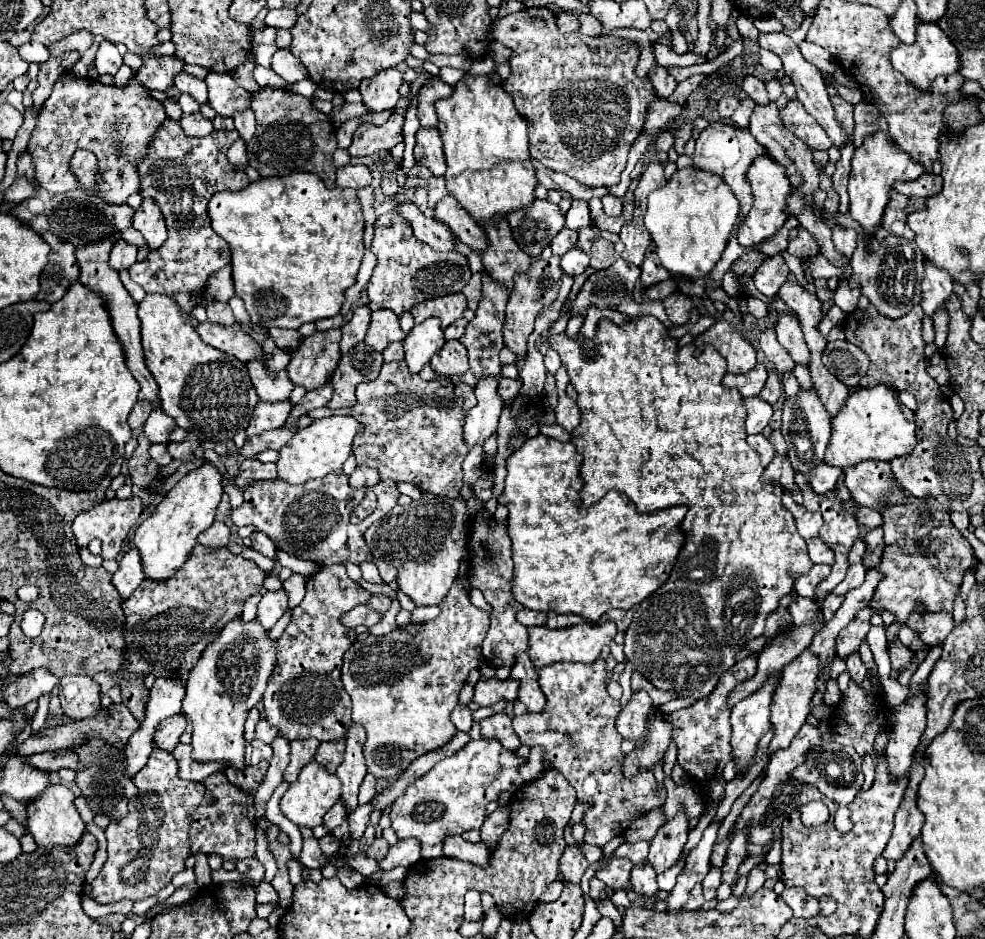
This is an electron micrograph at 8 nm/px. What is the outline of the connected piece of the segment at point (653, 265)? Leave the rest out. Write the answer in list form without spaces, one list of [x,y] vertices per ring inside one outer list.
[[[650,244],[648,250],[646,250],[644,264],[642,264],[642,276],[640,276],[640,282],[642,282],[644,288],[648,288],[648,286],[658,284],[658,282],[662,282],[662,280],[666,280],[666,278],[670,278],[670,272],[664,270],[664,266],[658,262],[654,244]]]

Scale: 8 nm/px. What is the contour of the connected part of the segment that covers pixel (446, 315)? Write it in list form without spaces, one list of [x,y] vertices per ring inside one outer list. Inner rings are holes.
[[[456,292],[456,294],[448,294],[448,296],[440,296],[440,298],[420,302],[410,312],[412,312],[416,324],[424,322],[430,316],[436,316],[442,322],[442,328],[446,328],[454,320],[462,318],[464,310],[466,310],[466,296],[462,292]]]

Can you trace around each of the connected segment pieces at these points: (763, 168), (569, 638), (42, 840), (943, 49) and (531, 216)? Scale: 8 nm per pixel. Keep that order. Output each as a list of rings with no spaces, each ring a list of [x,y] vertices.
[[[762,154],[752,162],[750,170],[746,172],[746,180],[752,188],[754,202],[752,202],[752,208],[748,210],[746,218],[738,224],[738,242],[744,248],[748,248],[752,244],[760,244],[762,240],[774,236],[780,230],[780,226],[786,222],[786,214],[782,214],[782,206],[786,206],[786,194],[790,194],[790,190],[792,190],[790,180],[786,176],[786,168],[768,154]]]
[[[606,620],[602,624],[584,622],[584,624],[576,624],[570,628],[556,628],[556,630],[550,630],[546,626],[532,626],[532,628],[528,628],[528,634],[530,634],[528,656],[536,668],[548,666],[552,662],[562,662],[562,660],[578,660],[582,664],[592,664],[600,656],[602,648],[612,642],[616,632],[618,630],[612,620]]]
[[[62,784],[48,786],[42,794],[38,794],[38,800],[28,806],[28,832],[32,834],[34,842],[38,846],[44,846],[44,850],[50,850],[54,846],[76,846],[84,834],[84,822],[74,806],[76,796],[72,790],[68,790]]]
[[[918,22],[916,26],[916,42],[914,44],[904,44],[900,42],[892,50],[892,66],[894,70],[902,72],[906,80],[914,86],[920,86],[920,90],[930,88],[930,82],[938,74],[954,74],[960,68],[958,62],[958,50],[954,50],[954,44],[946,38],[946,34],[938,28],[934,22]]]
[[[536,200],[528,208],[518,208],[506,214],[512,236],[518,246],[532,258],[540,256],[544,246],[550,246],[554,234],[562,230],[564,216],[560,208],[548,200]]]

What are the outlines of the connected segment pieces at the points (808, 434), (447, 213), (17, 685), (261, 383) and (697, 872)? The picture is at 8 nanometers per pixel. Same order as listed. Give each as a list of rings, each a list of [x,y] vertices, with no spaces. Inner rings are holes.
[[[808,388],[802,390],[784,400],[784,408],[782,408],[782,436],[788,444],[788,460],[792,462],[794,470],[802,470],[802,472],[810,472],[816,466],[818,458],[824,458],[824,450],[830,438],[830,412],[822,406],[822,400],[816,392],[816,388]]]
[[[444,196],[434,206],[434,218],[446,222],[454,236],[458,236],[460,242],[464,242],[472,250],[484,250],[486,246],[486,234],[480,230],[478,222],[470,218],[470,214],[458,204],[456,198]]]
[[[30,670],[28,674],[18,676],[12,684],[4,688],[4,702],[10,708],[26,706],[32,700],[38,700],[44,692],[52,692],[54,686],[58,686],[60,678],[50,674],[48,670]]]
[[[272,338],[262,344],[262,360],[246,362],[250,380],[256,388],[256,394],[264,402],[282,402],[288,400],[294,384],[286,374],[290,354],[280,350]],[[262,360],[266,360],[262,364]]]
[[[712,822],[704,834],[702,840],[698,842],[698,846],[688,854],[686,858],[686,866],[678,876],[678,882],[674,886],[674,890],[668,896],[668,912],[680,912],[682,906],[686,904],[686,898],[690,894],[690,890],[702,882],[710,870],[710,852],[714,846],[714,840],[718,838],[718,828],[722,822]]]

